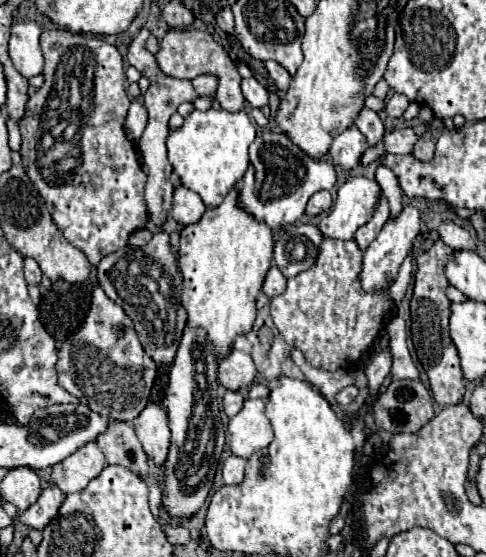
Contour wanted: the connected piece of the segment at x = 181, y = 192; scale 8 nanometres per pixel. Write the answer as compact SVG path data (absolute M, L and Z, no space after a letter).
M178 186L174 190L174 200L172 200L170 214L178 224L182 224L182 226L196 224L204 216L204 212L206 212L206 206L196 192L192 192L184 186Z

